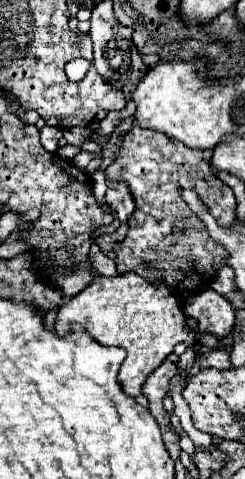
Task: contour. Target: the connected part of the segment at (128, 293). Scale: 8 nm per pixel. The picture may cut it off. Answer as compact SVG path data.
M122 273L116 277L96 275L84 291L74 295L58 309L56 335L68 335L72 323L78 323L100 345L116 345L126 349L126 359L118 371L118 383L124 395L138 397L146 377L160 367L178 343L188 339L188 325L174 295L166 287L158 287L138 273Z

